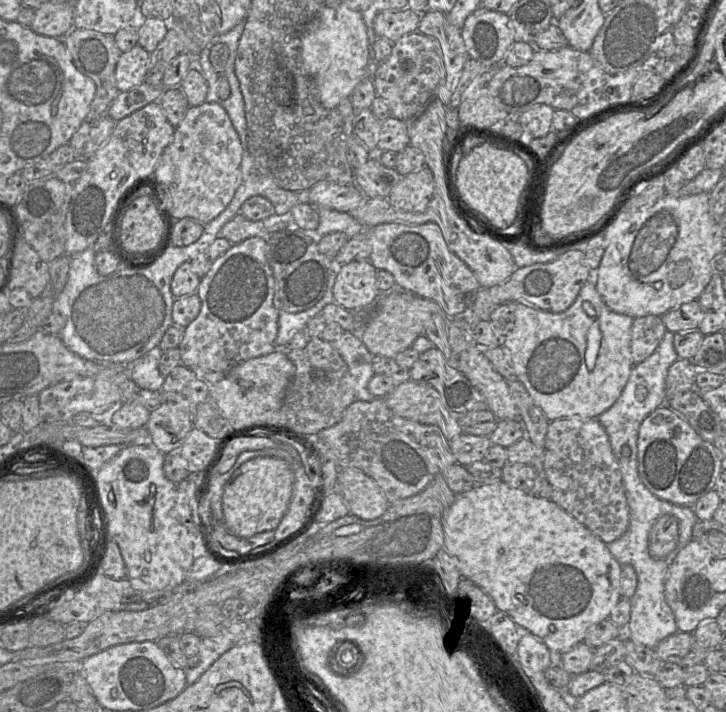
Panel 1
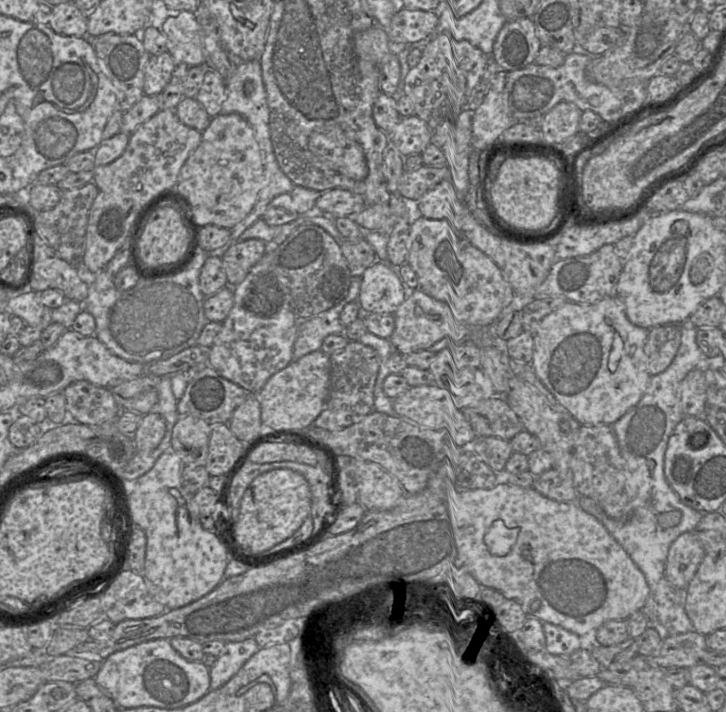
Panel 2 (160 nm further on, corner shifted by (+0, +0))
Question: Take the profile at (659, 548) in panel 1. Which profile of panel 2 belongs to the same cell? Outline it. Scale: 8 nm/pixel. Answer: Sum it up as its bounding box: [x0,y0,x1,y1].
[665,532,705,589]

